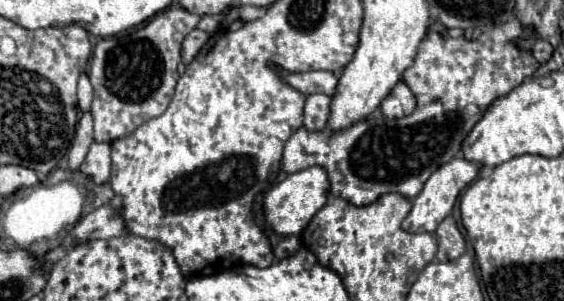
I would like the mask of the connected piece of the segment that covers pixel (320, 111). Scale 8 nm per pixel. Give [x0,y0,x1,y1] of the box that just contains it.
[303,94,331,132]

